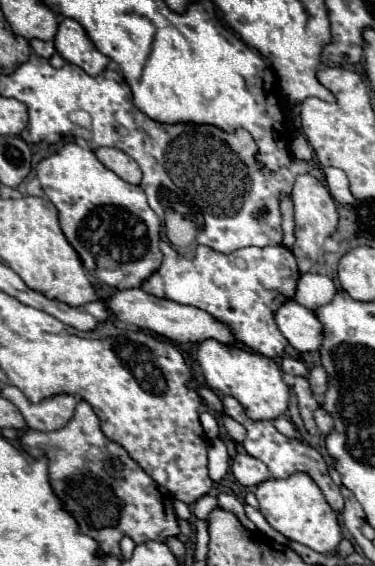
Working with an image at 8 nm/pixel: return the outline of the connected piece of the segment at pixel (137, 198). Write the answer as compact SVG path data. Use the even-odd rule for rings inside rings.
M66 144L60 152L44 158L38 168L36 176L42 184L44 194L48 200L58 208L60 226L68 242L78 250L84 266L102 282L112 288L128 290L140 288L142 282L158 270L162 262L162 252L158 248L160 242L160 218L156 218L154 210L146 202L146 194L140 186L124 182L112 170L108 170L92 150L84 150L78 144Z

